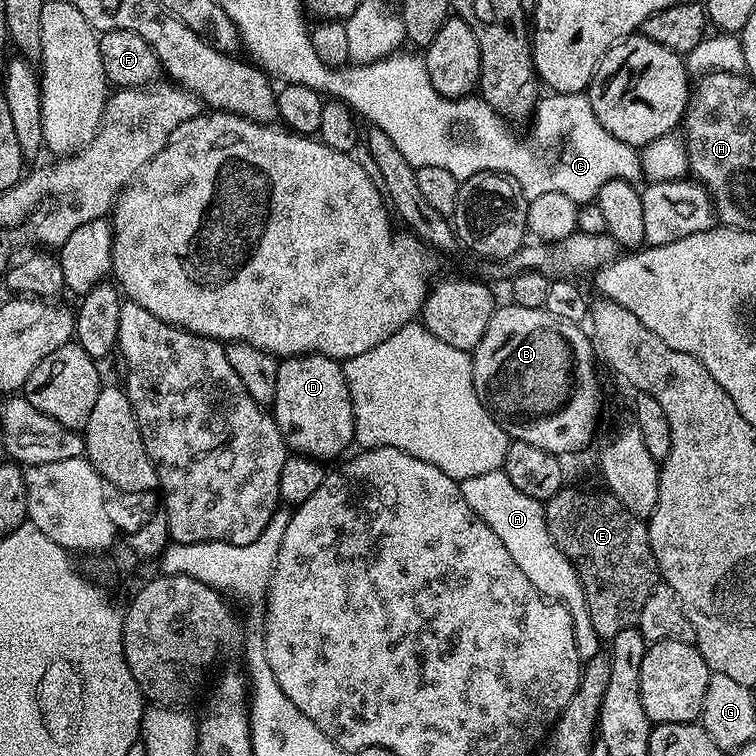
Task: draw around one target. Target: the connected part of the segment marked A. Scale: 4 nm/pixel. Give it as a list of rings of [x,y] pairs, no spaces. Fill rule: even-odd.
[[[501,470],[490,474],[478,474],[478,478],[463,478],[459,481],[462,498],[468,505],[502,538],[502,546],[506,546],[510,558],[518,562],[522,574],[530,578],[530,586],[537,588],[545,598],[560,604],[570,614],[574,622],[574,642],[578,646],[581,661],[594,658],[594,654],[602,651],[600,635],[594,630],[594,622],[590,622],[590,610],[586,606],[586,594],[582,590],[582,582],[574,570],[574,566],[558,550],[554,538],[548,529],[544,517],[544,504],[534,498],[522,494],[522,490],[514,487],[514,482],[506,478]]]

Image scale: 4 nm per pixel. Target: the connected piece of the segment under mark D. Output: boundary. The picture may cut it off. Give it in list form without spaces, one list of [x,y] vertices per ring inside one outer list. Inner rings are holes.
[[[309,352],[307,356],[289,356],[280,360],[278,378],[274,390],[274,402],[270,406],[278,430],[285,444],[293,453],[310,456],[321,462],[328,462],[331,456],[343,457],[348,447],[353,447],[356,439],[354,430],[354,410],[350,402],[350,390],[344,377],[341,361],[322,356],[319,352]]]

